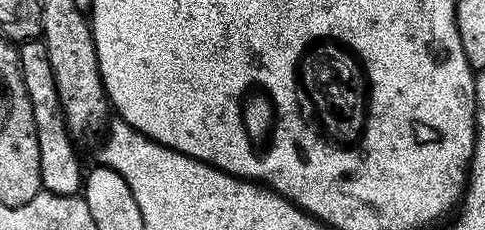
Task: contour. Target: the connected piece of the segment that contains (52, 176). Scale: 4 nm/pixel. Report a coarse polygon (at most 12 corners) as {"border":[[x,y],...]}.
{"border":[[44,41],[17,51],[39,140],[41,185],[80,195],[83,169]]}

